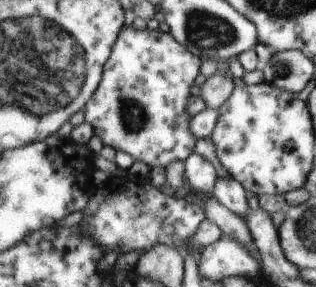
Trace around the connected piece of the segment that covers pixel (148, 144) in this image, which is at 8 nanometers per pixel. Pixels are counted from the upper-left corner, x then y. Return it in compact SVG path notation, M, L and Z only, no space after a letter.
M123 26L104 67L102 82L84 107L85 120L104 146L127 152L135 161L151 167L187 161L197 145L190 130L193 118L187 113L187 101L193 100L191 87L202 60L170 31Z

